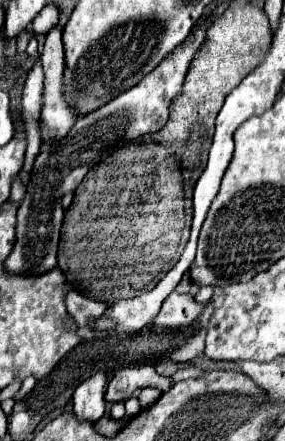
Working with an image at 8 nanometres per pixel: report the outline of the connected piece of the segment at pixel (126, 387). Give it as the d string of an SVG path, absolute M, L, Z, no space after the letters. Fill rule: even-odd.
M153 365L123 367L109 381L107 391L105 391L105 399L111 403L125 401L125 399L133 397L133 393L137 389L145 389L145 387L155 387L159 391L167 391L171 387L171 379L157 375Z

